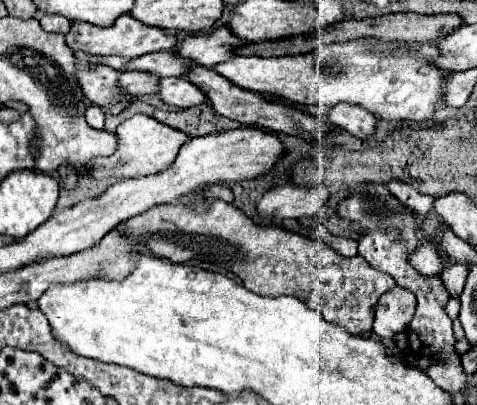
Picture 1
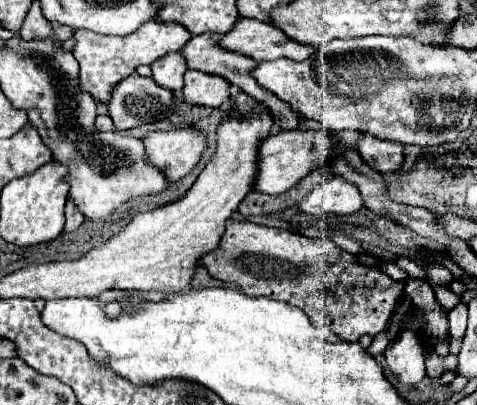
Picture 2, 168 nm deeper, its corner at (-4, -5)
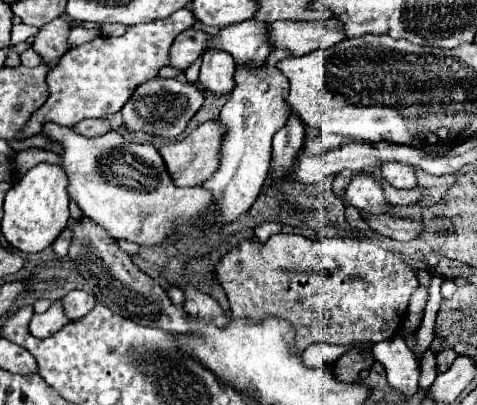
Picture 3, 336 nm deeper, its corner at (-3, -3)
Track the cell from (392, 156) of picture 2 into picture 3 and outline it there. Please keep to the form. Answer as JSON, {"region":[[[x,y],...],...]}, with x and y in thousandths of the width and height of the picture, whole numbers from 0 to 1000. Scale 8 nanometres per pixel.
{"region":[[[811,400],[795,410],[799,435],[828,464],[862,469],[870,464],[870,415],[841,405],[841,400]]]}

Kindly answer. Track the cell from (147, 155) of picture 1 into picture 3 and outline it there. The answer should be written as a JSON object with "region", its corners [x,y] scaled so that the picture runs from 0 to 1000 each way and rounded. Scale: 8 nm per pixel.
{"region":[[[459,296],[421,306],[400,336],[375,351],[350,351],[333,375],[350,405],[350,420],[371,459],[417,459],[426,454],[451,420],[459,415],[459,375],[463,375],[463,346],[472,336],[472,316]]]}

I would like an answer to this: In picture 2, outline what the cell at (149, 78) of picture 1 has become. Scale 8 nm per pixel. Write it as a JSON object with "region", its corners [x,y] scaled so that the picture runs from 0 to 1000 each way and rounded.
{"region":[[[377,128],[348,133],[344,143],[331,143],[327,153],[319,153],[314,168],[319,168],[319,188],[314,193],[331,212],[340,212],[340,217],[348,217],[356,227],[382,222],[382,212],[386,212],[382,188],[386,188],[386,178],[394,168],[386,168],[386,143],[377,143]]]}

